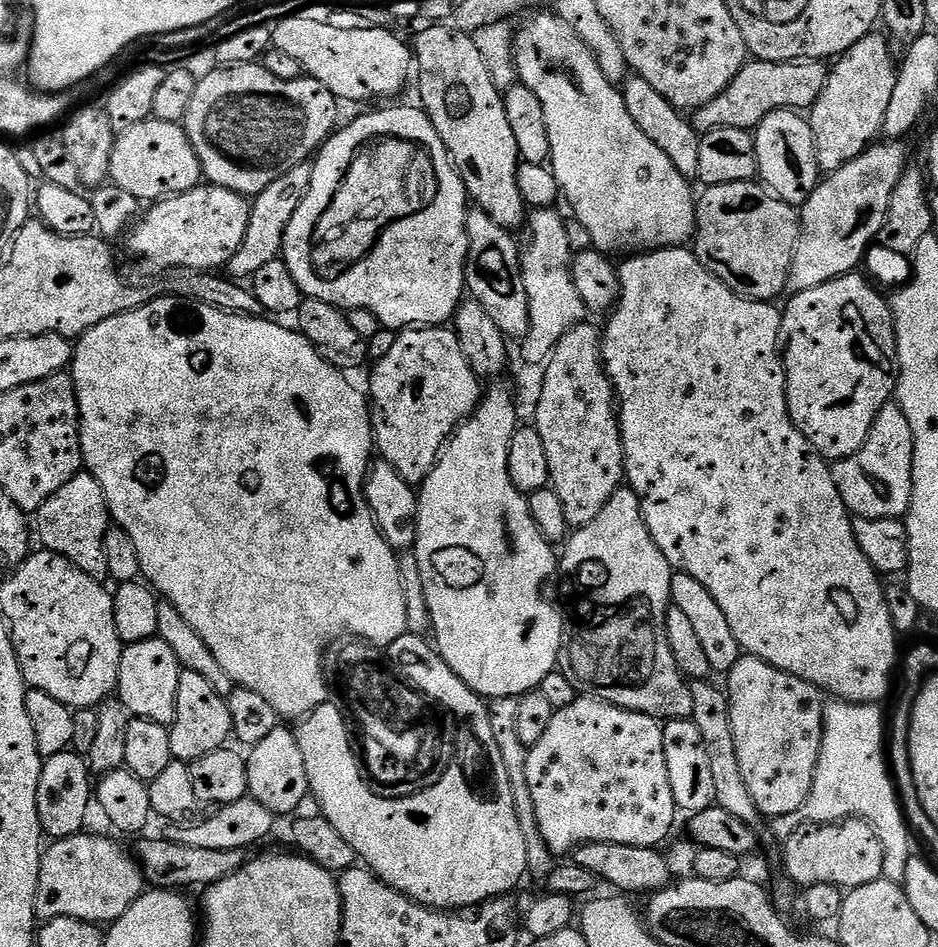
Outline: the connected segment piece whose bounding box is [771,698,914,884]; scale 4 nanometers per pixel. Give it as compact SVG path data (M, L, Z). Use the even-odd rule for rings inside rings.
M835 698L825 703L822 746L810 794L797 812L775 817L771 824L777 841L783 842L805 824L823 826L842 820L864 820L882 842L883 879L900 884L906 866L914 858L913 837L886 759L886 716L880 710L880 704L849 704Z

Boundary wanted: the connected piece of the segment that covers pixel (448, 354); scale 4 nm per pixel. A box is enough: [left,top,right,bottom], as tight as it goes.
[370,326,481,486]

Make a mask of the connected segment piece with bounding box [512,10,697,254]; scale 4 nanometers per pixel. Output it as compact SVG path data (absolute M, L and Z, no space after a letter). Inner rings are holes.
M549 12L533 15L533 20L515 33L512 61L516 64L519 83L534 90L542 102L546 130L550 134L550 167L563 199L568 199L572 207L571 215L586 226L593 249L605 254L643 254L657 252L659 248L685 247L696 235L697 197L694 192L692 196L689 177L678 174L678 166L638 130L638 122L626 110L623 91L602 74L602 66L598 66L590 46L582 42L580 35L559 14Z

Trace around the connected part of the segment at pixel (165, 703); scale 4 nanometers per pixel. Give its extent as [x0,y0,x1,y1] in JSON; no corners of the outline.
[116,638,181,725]

